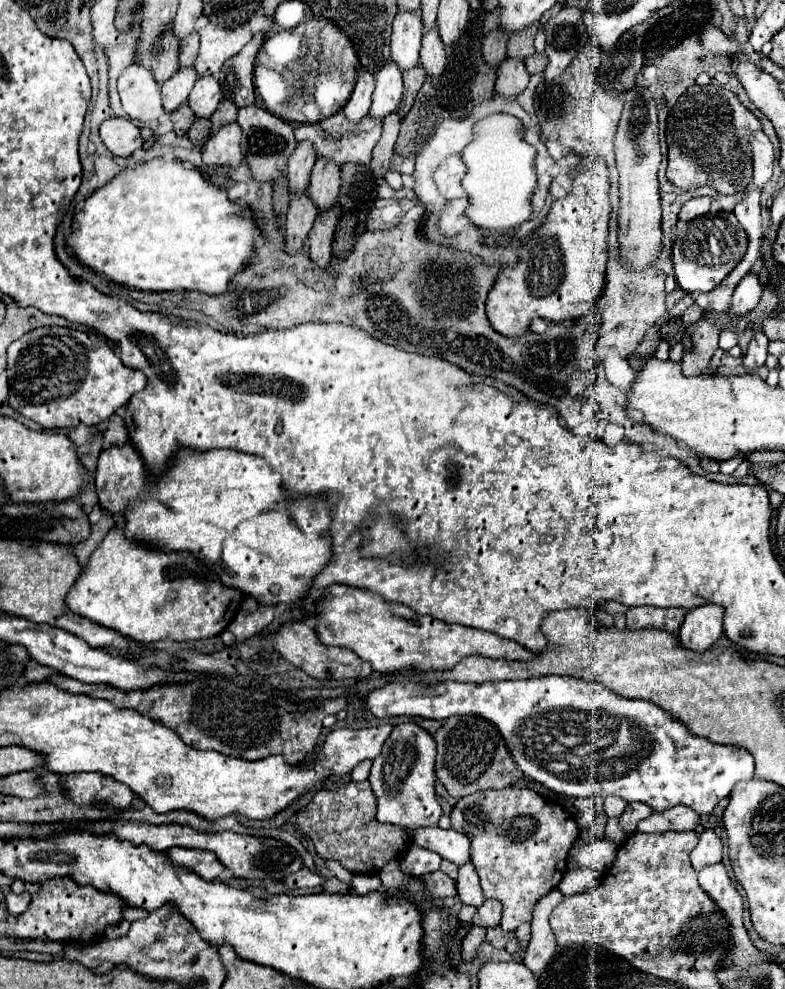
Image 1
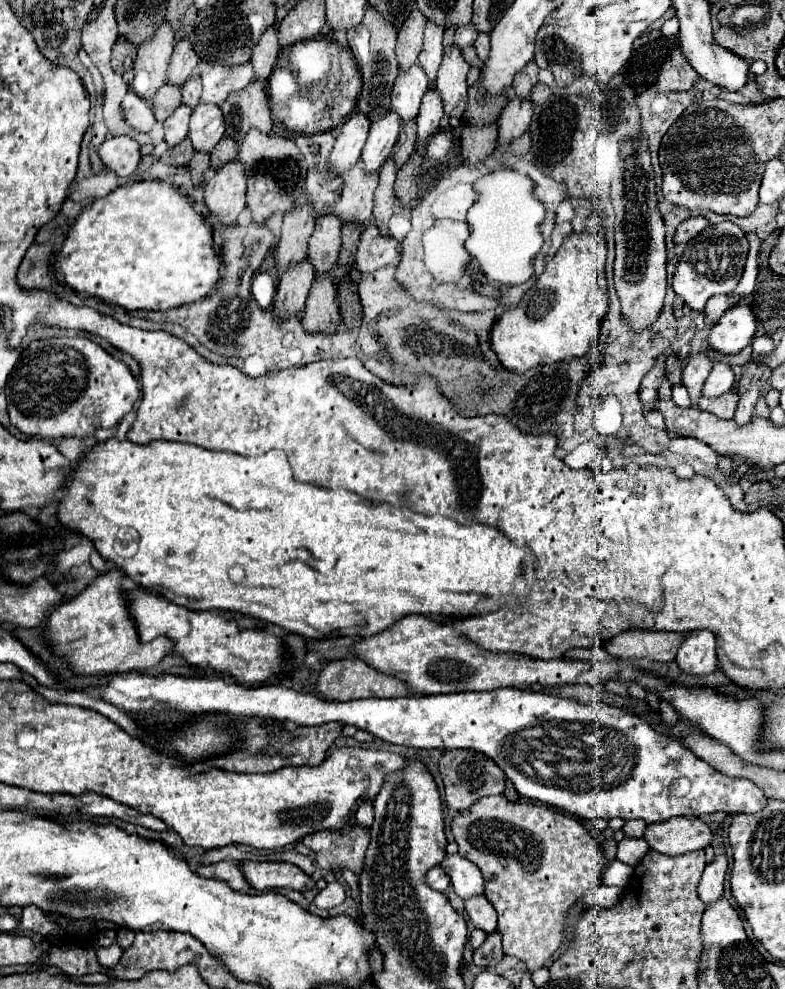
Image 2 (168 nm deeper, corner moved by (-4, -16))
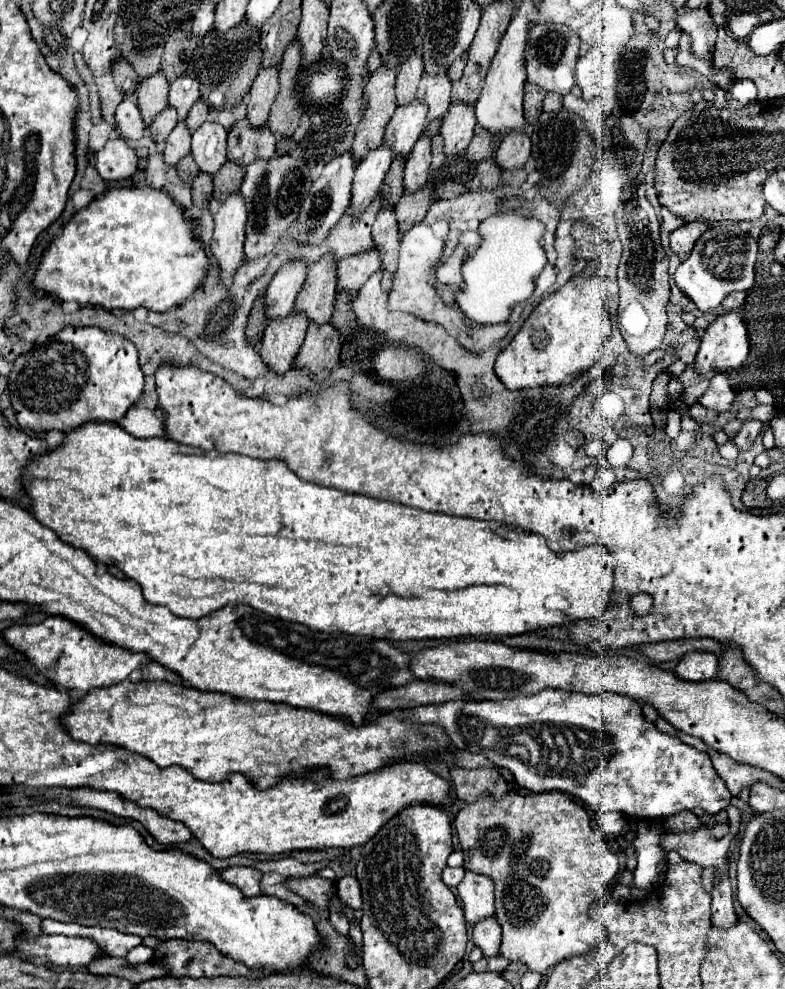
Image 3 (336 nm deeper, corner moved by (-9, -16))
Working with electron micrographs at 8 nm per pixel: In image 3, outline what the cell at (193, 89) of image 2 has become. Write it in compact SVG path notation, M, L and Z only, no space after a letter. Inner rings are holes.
M198 100L198 104L194 104L194 108L190 110L190 114L186 118L186 126L194 132L196 126L200 126L200 124L206 122L206 116L208 116L208 108L204 106L202 100Z

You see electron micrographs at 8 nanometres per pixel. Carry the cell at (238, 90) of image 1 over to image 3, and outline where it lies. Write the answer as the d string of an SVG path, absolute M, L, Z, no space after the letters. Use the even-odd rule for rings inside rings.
M242 120L228 132L228 160L240 166L248 166L252 160L270 160L276 154L274 144L276 138L268 126L250 128L248 122Z

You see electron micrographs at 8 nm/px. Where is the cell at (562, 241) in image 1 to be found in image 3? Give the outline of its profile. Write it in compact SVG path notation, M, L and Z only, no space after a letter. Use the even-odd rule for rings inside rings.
M596 262L588 264L586 270L574 276L564 288L544 298L534 308L534 312L528 316L528 320L522 324L514 340L498 354L494 372L508 390L538 388L538 386L548 386L548 384L556 384L556 386L570 384L576 378L580 378L598 360L600 348L610 336L610 318L608 318L608 308L606 308L604 286L600 286L600 278L594 278L594 276L600 276L600 266Z

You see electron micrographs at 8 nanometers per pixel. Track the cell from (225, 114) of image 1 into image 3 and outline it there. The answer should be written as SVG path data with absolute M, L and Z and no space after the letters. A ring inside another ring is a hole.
M226 162L224 168L214 176L214 200L224 200L224 196L230 196L232 192L240 190L244 178L244 168L234 164L234 162Z

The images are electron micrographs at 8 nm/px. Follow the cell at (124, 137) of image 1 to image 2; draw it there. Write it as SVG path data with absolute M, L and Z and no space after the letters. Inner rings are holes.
M115 136L109 138L101 144L99 148L99 158L101 162L111 168L113 172L117 172L119 176L129 178L135 170L137 164L141 160L141 152L139 152L139 142L135 142L129 136Z

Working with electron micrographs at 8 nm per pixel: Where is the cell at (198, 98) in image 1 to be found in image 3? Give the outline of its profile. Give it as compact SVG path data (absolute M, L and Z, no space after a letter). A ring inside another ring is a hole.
M204 122L192 134L192 156L200 172L216 176L226 162L226 130L220 124Z

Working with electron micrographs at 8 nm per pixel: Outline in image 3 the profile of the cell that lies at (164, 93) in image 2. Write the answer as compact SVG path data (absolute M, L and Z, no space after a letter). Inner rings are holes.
M170 106L164 108L164 110L158 114L158 118L152 122L152 126L150 126L152 140L154 140L156 144L162 144L162 142L170 136L172 128L176 126L176 122L178 122L178 118L176 118L176 110L170 108Z

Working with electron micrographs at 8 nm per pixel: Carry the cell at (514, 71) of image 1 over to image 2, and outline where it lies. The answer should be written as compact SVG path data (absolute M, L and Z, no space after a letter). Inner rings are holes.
M519 96L509 100L509 104L503 108L499 122L497 122L499 124L499 142L511 142L511 140L519 138L529 128L531 116L533 116L531 100L519 100Z

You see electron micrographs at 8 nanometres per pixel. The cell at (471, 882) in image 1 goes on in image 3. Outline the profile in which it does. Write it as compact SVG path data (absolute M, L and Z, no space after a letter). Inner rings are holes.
M496 918L480 920L472 930L472 940L482 950L484 956L496 956L500 952L500 938L502 932Z

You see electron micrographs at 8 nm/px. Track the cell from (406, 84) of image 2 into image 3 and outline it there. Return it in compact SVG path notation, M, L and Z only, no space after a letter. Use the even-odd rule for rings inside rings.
M418 100L408 106L396 108L384 132L384 144L392 150L394 158L408 158L416 140L424 132L426 112L428 112L426 104Z

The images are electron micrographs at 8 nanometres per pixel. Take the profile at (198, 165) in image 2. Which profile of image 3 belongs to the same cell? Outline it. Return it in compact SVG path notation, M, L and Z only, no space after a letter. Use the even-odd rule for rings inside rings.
M198 174L194 184L192 184L192 202L196 206L202 206L206 202L212 200L212 192L214 192L214 186L212 186L212 178L206 176L206 174Z

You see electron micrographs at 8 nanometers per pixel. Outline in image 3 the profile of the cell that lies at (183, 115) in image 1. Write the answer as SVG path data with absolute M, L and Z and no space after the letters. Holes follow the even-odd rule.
M186 156L184 160L180 160L178 164L178 174L184 182L192 182L198 174L198 168L196 168L196 162L192 160L192 156Z

